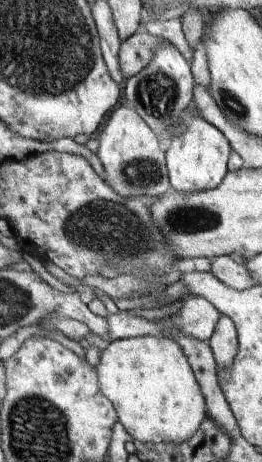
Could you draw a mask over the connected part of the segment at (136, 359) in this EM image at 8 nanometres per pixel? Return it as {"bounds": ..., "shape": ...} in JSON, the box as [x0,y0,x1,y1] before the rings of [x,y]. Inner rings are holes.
{"bounds":[94,336,207,444],"shape":[[[137,336],[111,340],[100,352],[99,363],[94,367],[99,374],[99,387],[102,394],[117,408],[119,421],[133,441],[178,444],[189,439],[207,417],[206,399],[199,387],[198,378],[183,347],[174,339],[165,336]]]}

